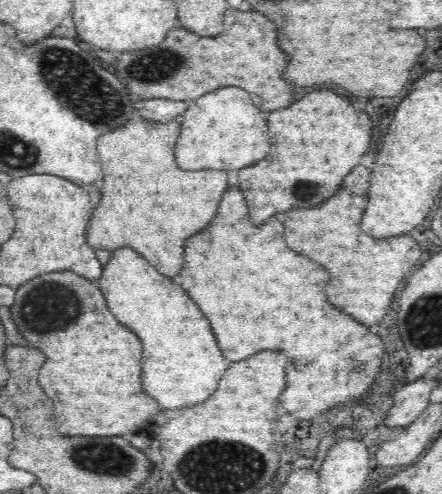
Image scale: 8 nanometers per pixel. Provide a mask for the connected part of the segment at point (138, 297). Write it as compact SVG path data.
M132 248L114 249L110 260L103 267L103 274L96 284L104 293L108 308L122 324L134 330L144 344L142 386L146 394L156 398L162 410L194 406L210 398L210 394L218 388L222 374L226 372L226 368L232 366L232 362L224 358L214 338L214 332L210 328L210 322L204 320L204 314L196 306L196 302L176 282L162 276L138 251Z

